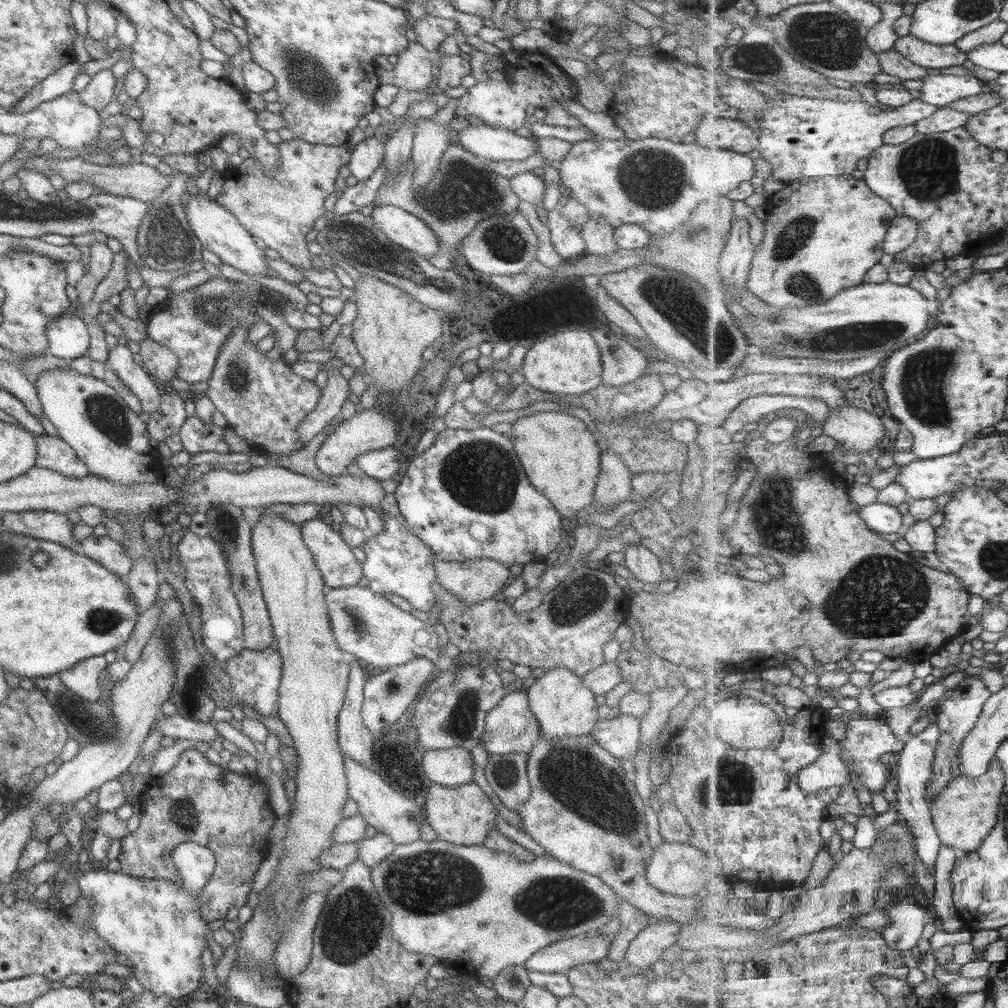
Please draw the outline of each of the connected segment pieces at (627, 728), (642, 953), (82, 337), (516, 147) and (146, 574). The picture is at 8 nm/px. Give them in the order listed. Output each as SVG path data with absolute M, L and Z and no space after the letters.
M621 713L605 719L599 718L589 735L617 761L632 759L638 751L639 720Z
M657 921L643 927L628 944L622 960L631 966L645 969L661 959L661 954L676 944L678 923Z
M61 316L47 324L46 346L49 355L62 358L66 362L83 357L89 344L87 327L77 316Z
M484 122L479 126L468 124L458 133L459 140L456 144L483 160L520 161L538 153L533 137L521 137L504 128L491 128Z
M142 558L131 562L130 571L123 576L122 581L135 603L137 614L140 615L156 600L160 575L151 562Z

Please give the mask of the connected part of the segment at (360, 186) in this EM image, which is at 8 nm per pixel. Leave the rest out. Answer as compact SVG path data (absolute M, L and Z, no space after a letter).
M384 160L379 163L376 172L365 180L359 180L353 186L346 186L337 197L337 201L331 210L334 216L355 212L363 208L369 202L373 202L376 190L384 178Z

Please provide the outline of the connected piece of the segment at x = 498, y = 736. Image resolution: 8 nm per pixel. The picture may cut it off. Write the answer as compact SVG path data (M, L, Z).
M525 690L508 691L507 694L491 710L487 711L484 718L483 735L480 736L481 744L489 758L496 755L509 753L529 753L531 746L539 738L539 726L528 707L528 698Z

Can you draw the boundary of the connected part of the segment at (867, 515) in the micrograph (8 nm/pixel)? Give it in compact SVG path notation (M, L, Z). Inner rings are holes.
M877 501L875 504L862 507L860 513L871 530L881 535L897 534L903 526L903 514L899 512L897 505Z

